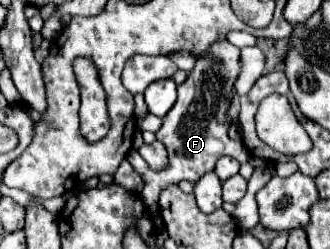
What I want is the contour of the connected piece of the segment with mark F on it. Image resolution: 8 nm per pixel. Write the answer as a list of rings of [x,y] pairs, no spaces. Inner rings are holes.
[[[228,40],[212,44],[208,52],[198,56],[194,70],[188,74],[188,80],[178,86],[178,100],[172,106],[172,112],[168,112],[168,116],[162,118],[164,124],[156,132],[156,138],[168,150],[168,164],[162,170],[152,170],[136,152],[128,156],[128,162],[144,180],[140,198],[148,206],[148,210],[150,206],[158,206],[158,196],[168,184],[178,184],[180,180],[188,182],[200,180],[206,172],[214,170],[214,164],[222,156],[232,156],[238,162],[248,160],[250,154],[244,148],[244,144],[228,138],[230,120],[226,112],[238,72],[240,72],[240,50],[232,46]]]

